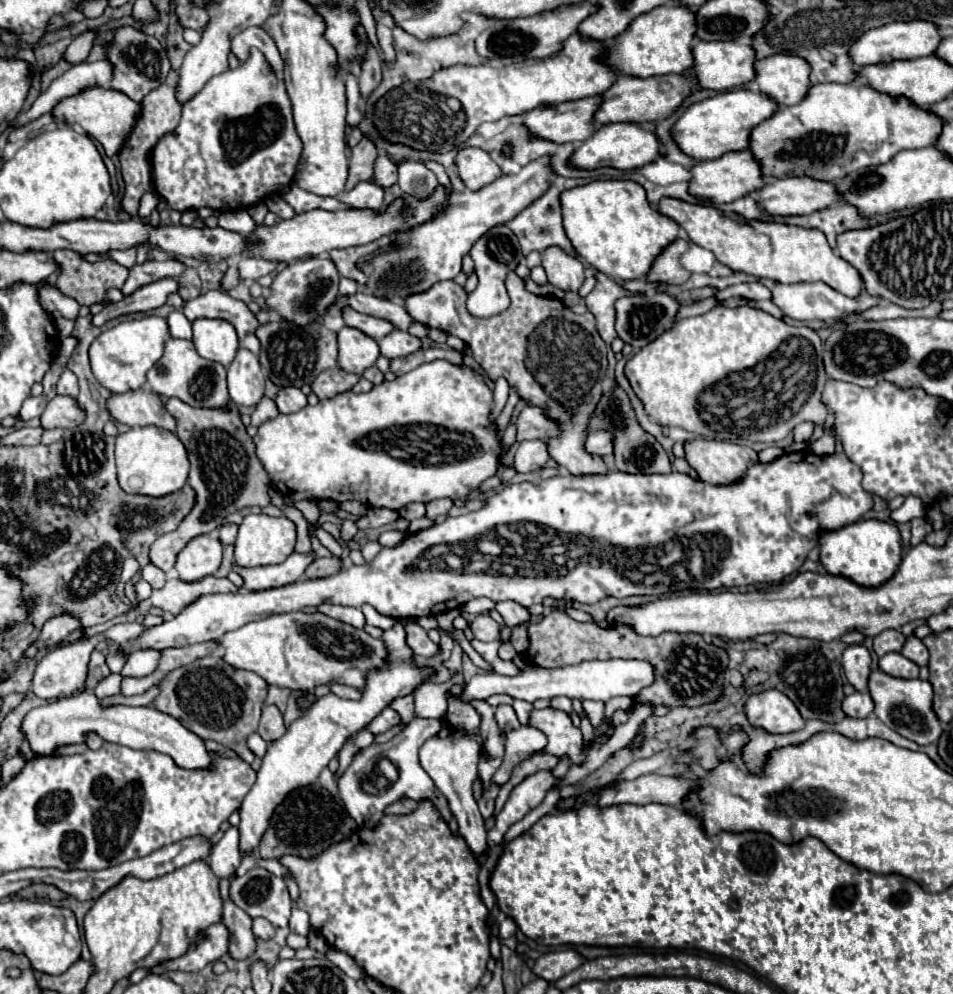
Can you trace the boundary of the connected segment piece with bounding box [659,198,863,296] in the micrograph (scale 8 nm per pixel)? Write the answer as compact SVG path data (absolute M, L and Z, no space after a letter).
M661 198L659 212L673 218L687 232L693 244L711 250L715 258L731 270L757 278L769 278L781 284L797 284L797 280L823 280L845 296L857 296L863 288L859 272L841 256L835 256L825 240L825 234L815 228L797 228L783 222L763 220L737 222L713 206L691 204L677 198Z

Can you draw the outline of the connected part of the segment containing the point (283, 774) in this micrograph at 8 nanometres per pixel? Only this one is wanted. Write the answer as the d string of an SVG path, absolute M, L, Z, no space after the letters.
M399 622L393 628L385 630L383 642L389 648L391 664L385 670L369 672L361 700L351 702L335 694L321 696L305 712L301 712L301 716L287 728L285 736L281 736L277 742L269 742L261 770L257 772L257 782L253 784L249 794L243 798L243 804L239 808L239 814L241 814L241 822L237 826L239 848L245 856L257 850L257 844L261 836L265 834L265 828L269 826L269 820L277 804L281 804L281 800L285 800L285 796L289 796L293 788L303 788L305 784L313 784L319 778L321 770L327 768L331 758L339 754L347 736L353 736L355 732L363 730L393 698L413 692L419 680L429 672L429 668L425 666L417 668L413 664L413 652L405 644L405 630Z

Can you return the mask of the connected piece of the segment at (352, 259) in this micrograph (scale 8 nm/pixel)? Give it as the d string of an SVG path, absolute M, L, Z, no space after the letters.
M383 236L383 238L375 240L375 242L365 244L365 246L355 246L355 248L345 248L345 250L333 250L333 252L329 252L329 258L333 260L333 264L337 264L337 272L341 272L341 276L347 276L347 278L355 280L360 286L366 287L367 277L361 270L355 267L357 258L361 258L361 256L365 256L365 254L369 254L369 252L377 250L379 246L385 246L389 242L391 242L391 238Z

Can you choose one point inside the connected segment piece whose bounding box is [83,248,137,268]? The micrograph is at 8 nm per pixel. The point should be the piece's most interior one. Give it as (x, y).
(127, 257)

